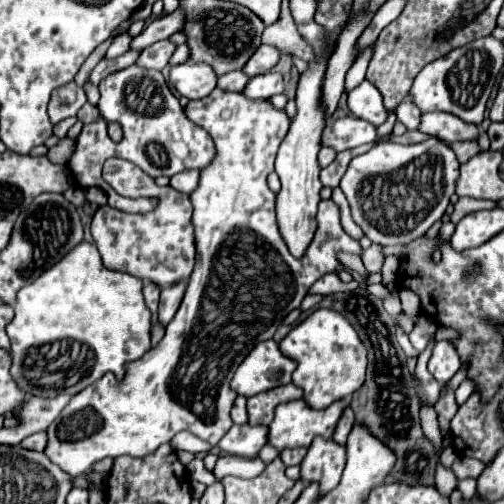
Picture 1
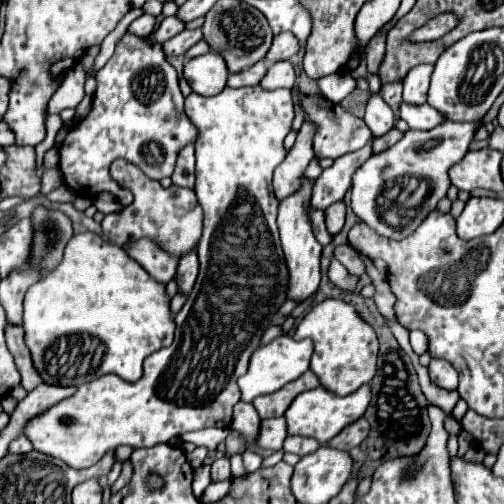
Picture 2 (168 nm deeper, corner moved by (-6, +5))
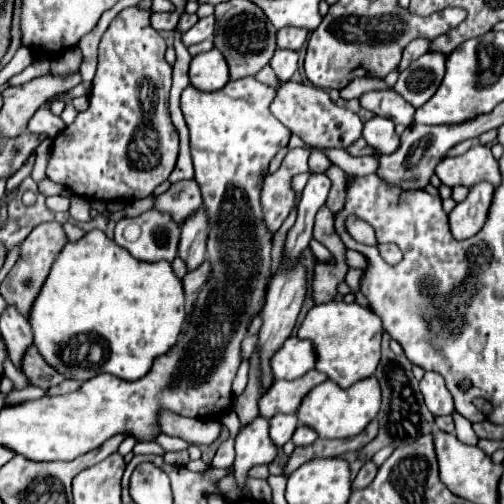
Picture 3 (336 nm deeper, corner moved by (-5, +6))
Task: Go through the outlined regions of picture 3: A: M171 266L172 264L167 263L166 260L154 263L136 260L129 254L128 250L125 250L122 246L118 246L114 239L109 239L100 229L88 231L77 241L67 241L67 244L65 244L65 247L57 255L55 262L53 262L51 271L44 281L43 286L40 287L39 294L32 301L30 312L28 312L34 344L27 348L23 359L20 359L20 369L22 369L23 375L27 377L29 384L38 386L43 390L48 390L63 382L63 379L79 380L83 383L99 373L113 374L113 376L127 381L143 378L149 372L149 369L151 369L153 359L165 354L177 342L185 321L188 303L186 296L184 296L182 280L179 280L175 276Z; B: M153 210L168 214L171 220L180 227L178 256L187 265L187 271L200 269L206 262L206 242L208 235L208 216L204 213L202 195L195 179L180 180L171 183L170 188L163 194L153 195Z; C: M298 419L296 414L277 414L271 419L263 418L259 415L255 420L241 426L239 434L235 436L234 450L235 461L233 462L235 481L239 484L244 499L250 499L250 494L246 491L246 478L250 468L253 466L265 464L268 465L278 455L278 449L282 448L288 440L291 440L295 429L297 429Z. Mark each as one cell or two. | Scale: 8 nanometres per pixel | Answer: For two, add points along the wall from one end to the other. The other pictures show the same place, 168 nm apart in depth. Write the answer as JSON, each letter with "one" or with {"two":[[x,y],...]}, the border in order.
{"A":{"two":[[34,343],[38,353],[64,378]]},"B":{"two":[[202,207],[190,216],[179,226]]},"C":{"two":[[268,419],[268,435],[277,449]]}}

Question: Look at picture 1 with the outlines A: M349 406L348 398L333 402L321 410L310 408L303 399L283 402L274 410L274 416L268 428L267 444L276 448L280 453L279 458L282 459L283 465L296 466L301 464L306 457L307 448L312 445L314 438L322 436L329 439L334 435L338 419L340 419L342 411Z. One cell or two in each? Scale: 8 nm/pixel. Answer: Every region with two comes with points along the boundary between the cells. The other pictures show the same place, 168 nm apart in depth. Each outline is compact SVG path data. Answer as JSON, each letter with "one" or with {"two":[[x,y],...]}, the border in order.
{"A":{"two":[[306,449],[302,446],[292,447],[284,449],[281,453]]}}

